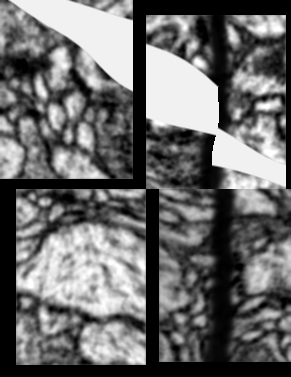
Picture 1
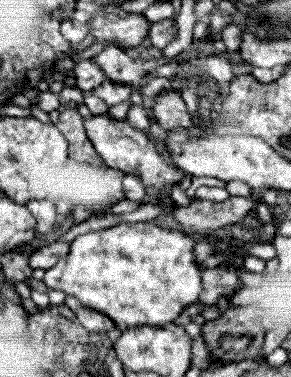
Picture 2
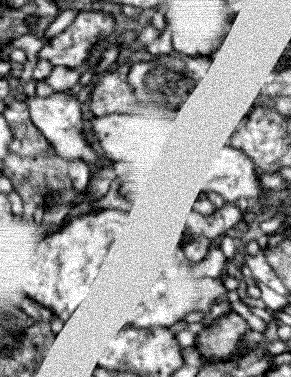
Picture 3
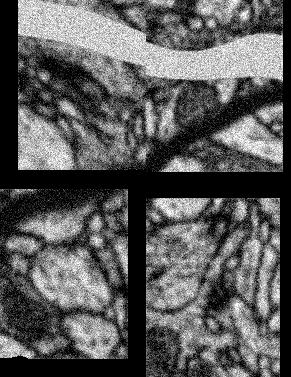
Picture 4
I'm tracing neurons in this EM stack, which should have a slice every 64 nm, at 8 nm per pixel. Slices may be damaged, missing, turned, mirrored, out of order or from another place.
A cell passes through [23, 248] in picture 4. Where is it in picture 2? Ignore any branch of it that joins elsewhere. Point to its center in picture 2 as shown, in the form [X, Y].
[94, 321]

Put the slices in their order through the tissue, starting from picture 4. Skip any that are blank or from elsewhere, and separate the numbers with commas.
4, 1, 2, 3

